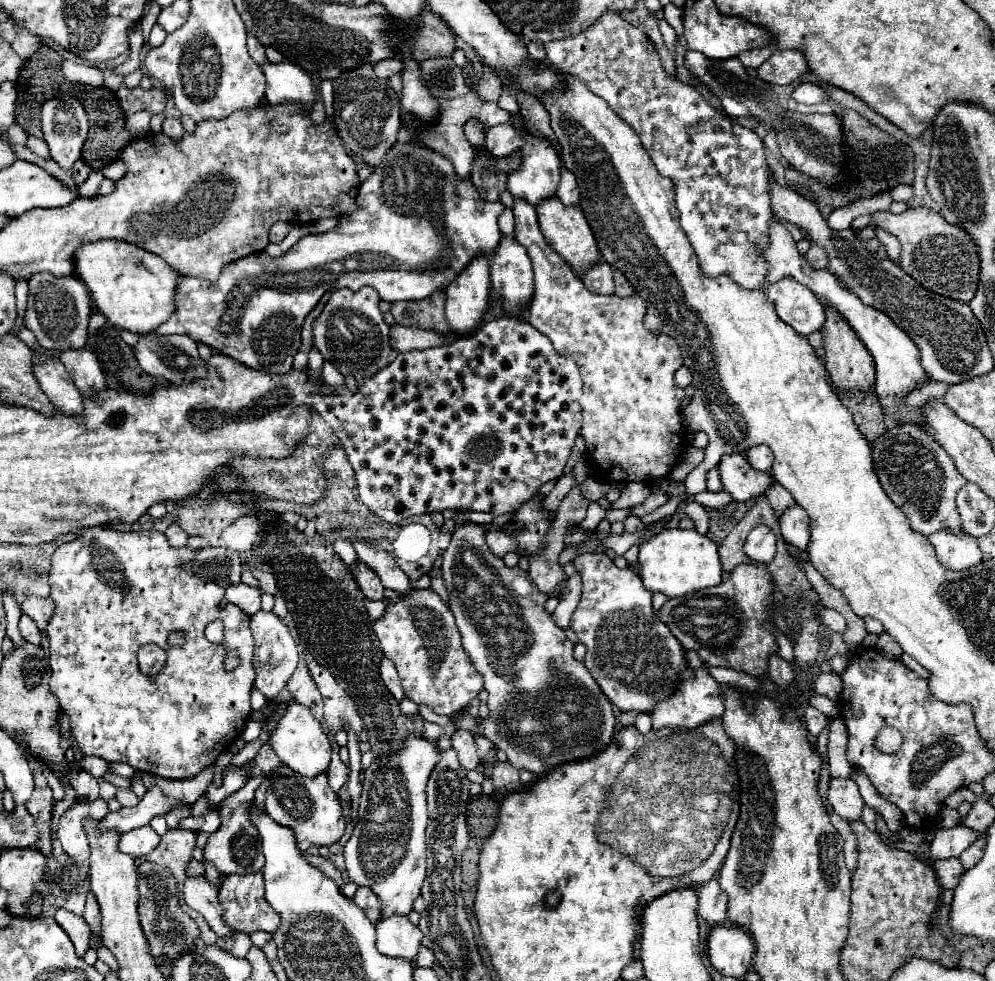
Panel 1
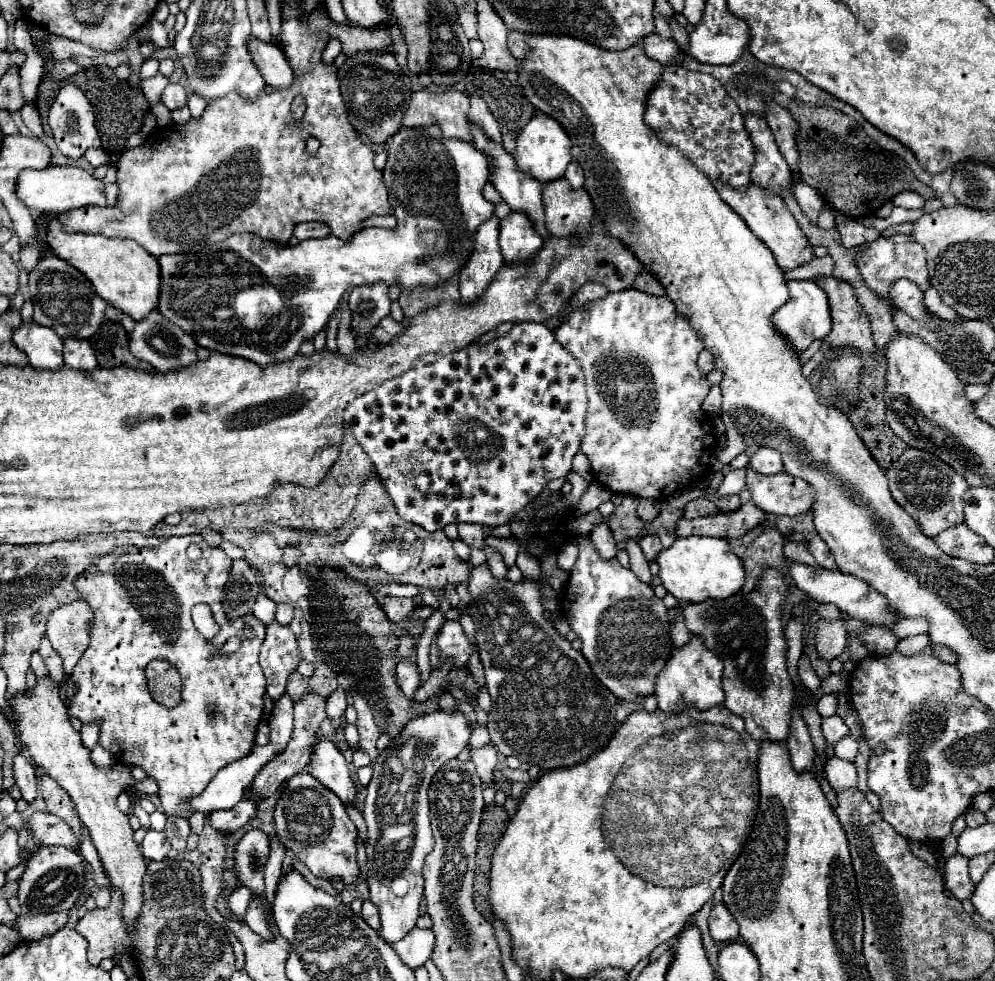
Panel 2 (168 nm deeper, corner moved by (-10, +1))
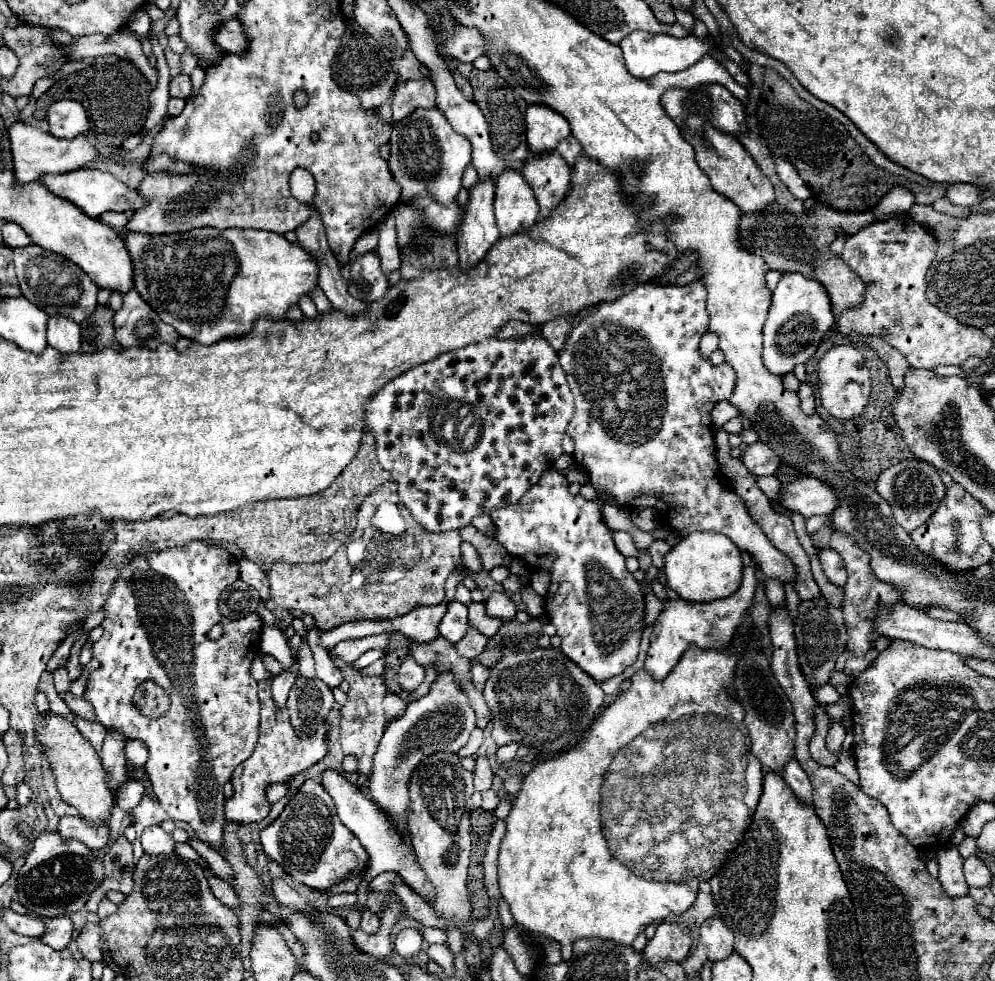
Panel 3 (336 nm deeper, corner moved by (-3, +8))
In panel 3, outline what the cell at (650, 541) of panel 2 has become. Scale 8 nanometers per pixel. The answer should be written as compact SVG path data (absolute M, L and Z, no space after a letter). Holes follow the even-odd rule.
M655 540L651 546L649 546L649 552L651 552L651 558L653 558L653 566L655 568L663 568L663 556L667 554L671 550L671 546L667 544L667 542L663 542L663 540Z

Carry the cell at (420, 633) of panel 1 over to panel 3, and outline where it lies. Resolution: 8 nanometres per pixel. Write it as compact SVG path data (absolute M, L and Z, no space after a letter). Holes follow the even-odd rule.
M457 600L449 602L449 610L447 610L447 614L443 616L443 620L439 624L439 634L455 644L467 634L467 628L469 628L469 624L467 624L467 606L463 606Z

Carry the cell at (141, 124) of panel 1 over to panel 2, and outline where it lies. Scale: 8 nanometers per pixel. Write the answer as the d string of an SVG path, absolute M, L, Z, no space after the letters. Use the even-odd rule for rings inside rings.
M160 73L156 77L152 77L152 79L142 81L142 91L144 91L144 97L150 101L150 105L154 105L160 99L162 89L166 87L166 83L168 83L168 79L164 75L160 75Z

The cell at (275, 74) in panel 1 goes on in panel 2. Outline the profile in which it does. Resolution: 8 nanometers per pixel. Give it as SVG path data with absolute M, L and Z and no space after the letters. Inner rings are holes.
M250 37L248 49L250 49L252 59L254 59L256 67L260 69L266 85L270 85L272 89L290 87L290 83L296 75L294 75L292 67L288 67L288 59L284 57L284 53L280 51L278 45L264 43L260 39Z

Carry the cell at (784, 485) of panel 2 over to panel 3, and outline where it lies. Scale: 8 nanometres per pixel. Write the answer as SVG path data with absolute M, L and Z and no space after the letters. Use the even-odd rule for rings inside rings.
M805 476L801 480L781 484L781 502L779 504L791 512L803 514L805 518L815 516L815 514L831 516L839 504L839 496L829 484L825 484L817 478Z

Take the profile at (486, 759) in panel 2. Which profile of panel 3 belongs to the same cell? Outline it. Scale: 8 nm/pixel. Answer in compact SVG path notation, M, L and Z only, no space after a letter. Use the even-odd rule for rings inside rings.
M477 758L477 768L475 768L475 790L485 792L493 784L493 770L487 764L487 758Z

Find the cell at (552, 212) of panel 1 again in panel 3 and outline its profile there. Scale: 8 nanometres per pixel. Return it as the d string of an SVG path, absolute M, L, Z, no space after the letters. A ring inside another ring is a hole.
M553 152L553 156L531 156L523 164L523 176L533 188L541 208L539 216L549 216L551 210L567 196L571 188L571 168Z

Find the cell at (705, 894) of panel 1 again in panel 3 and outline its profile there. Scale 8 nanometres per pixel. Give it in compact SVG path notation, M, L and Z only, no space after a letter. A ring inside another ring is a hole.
M709 918L699 930L699 944L705 946L711 962L725 960L733 952L733 932L719 918Z

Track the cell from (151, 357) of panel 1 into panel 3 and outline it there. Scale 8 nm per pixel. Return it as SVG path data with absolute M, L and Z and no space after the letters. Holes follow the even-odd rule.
M129 290L123 294L123 306L119 312L115 312L113 318L115 324L115 340L123 346L145 346L145 348L157 348L159 344L175 344L177 332L161 322L157 312L135 292Z

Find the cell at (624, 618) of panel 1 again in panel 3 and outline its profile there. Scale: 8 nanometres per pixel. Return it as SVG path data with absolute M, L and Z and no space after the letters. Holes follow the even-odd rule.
M547 468L539 482L515 506L495 508L489 516L497 528L495 540L511 556L523 558L531 570L547 570L551 586L545 612L561 638L561 652L593 680L603 682L621 674L637 660L645 616L639 582L625 568L625 556L613 542L597 500L569 494L567 478Z

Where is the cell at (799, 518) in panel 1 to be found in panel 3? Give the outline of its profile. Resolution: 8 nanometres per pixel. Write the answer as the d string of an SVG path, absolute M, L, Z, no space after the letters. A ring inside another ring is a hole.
M821 548L819 562L821 562L821 568L823 568L825 576L829 578L829 582L839 586L839 588L845 588L845 584L847 584L847 572L845 572L845 564L843 564L841 556L835 550Z

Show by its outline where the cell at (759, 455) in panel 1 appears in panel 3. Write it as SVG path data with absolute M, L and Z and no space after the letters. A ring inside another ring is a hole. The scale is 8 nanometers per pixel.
M755 442L747 446L741 460L747 466L747 470L755 476L771 476L779 468L777 454L763 442Z

